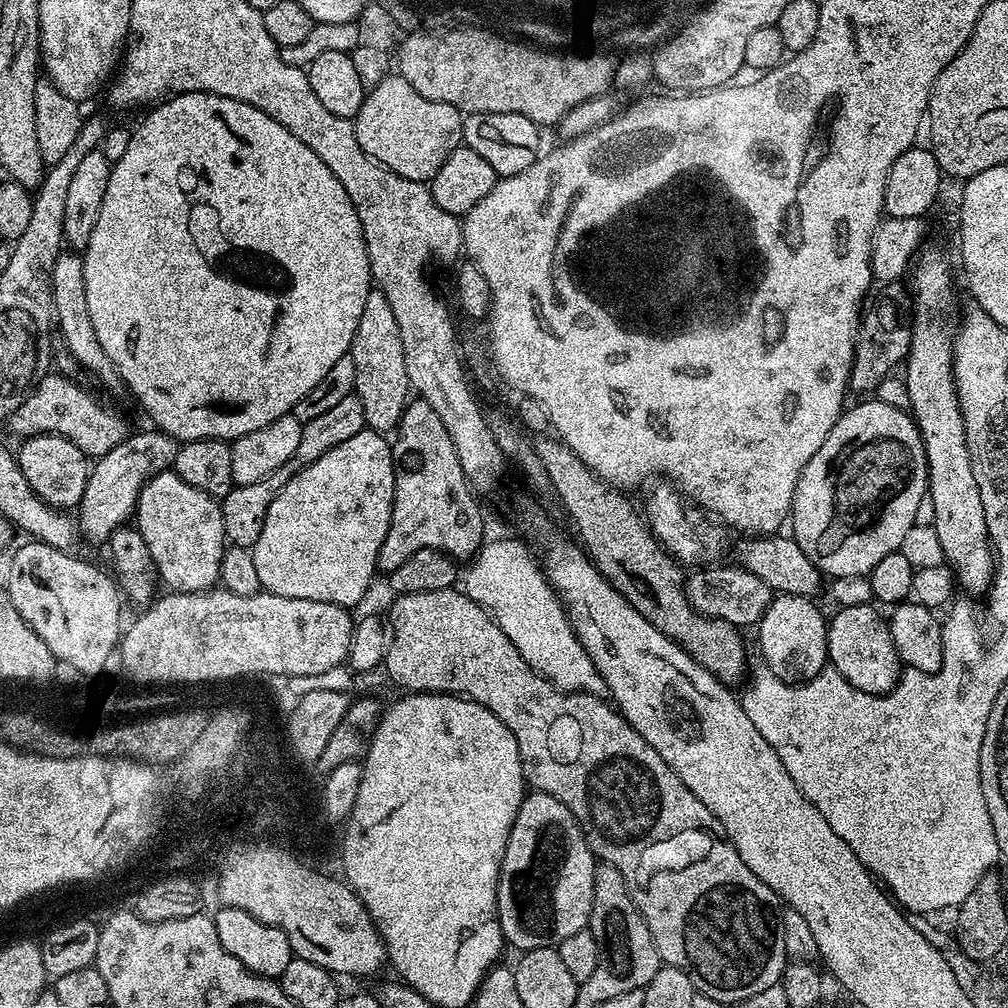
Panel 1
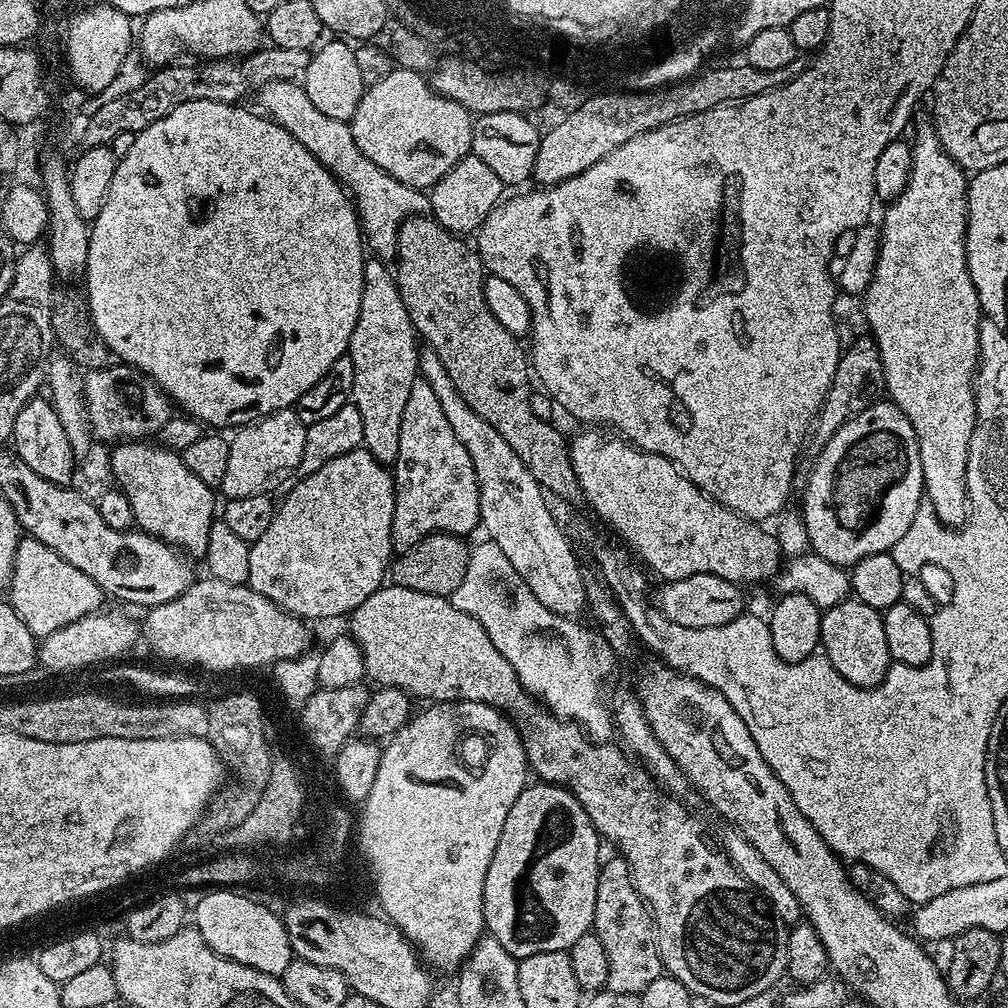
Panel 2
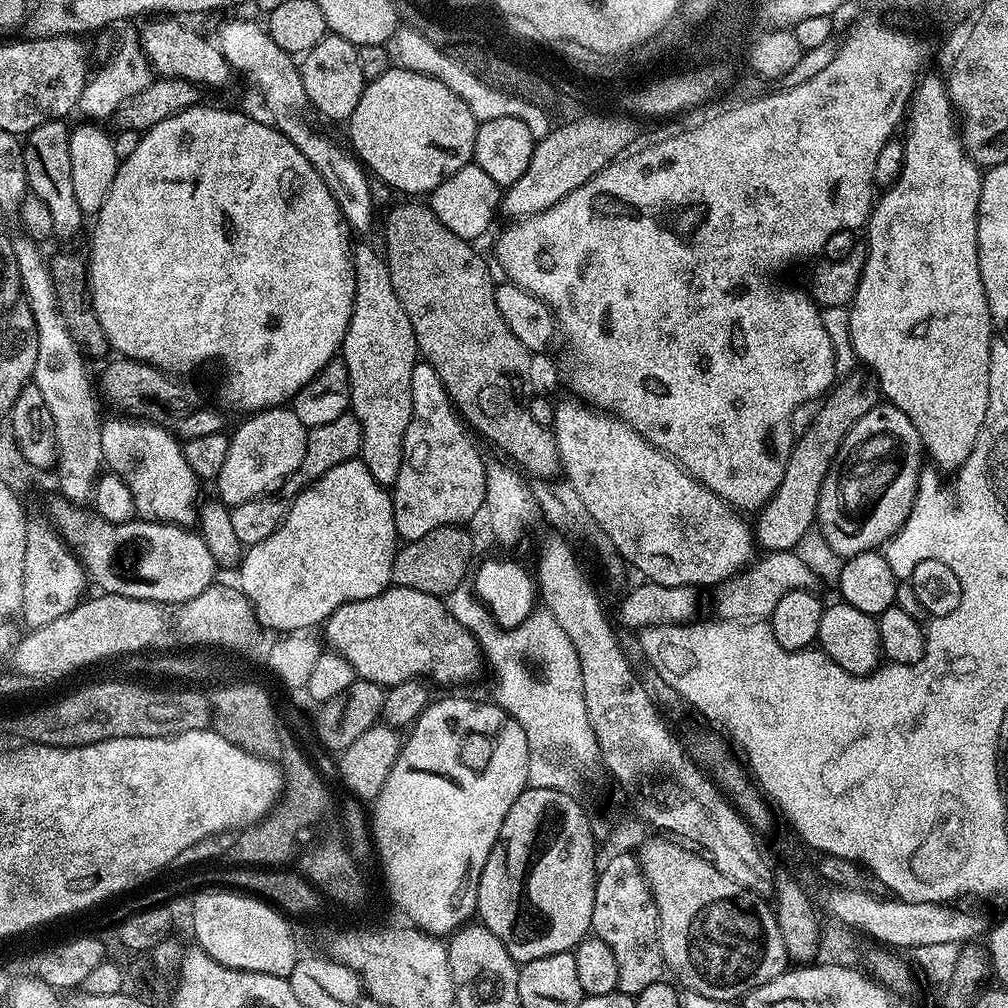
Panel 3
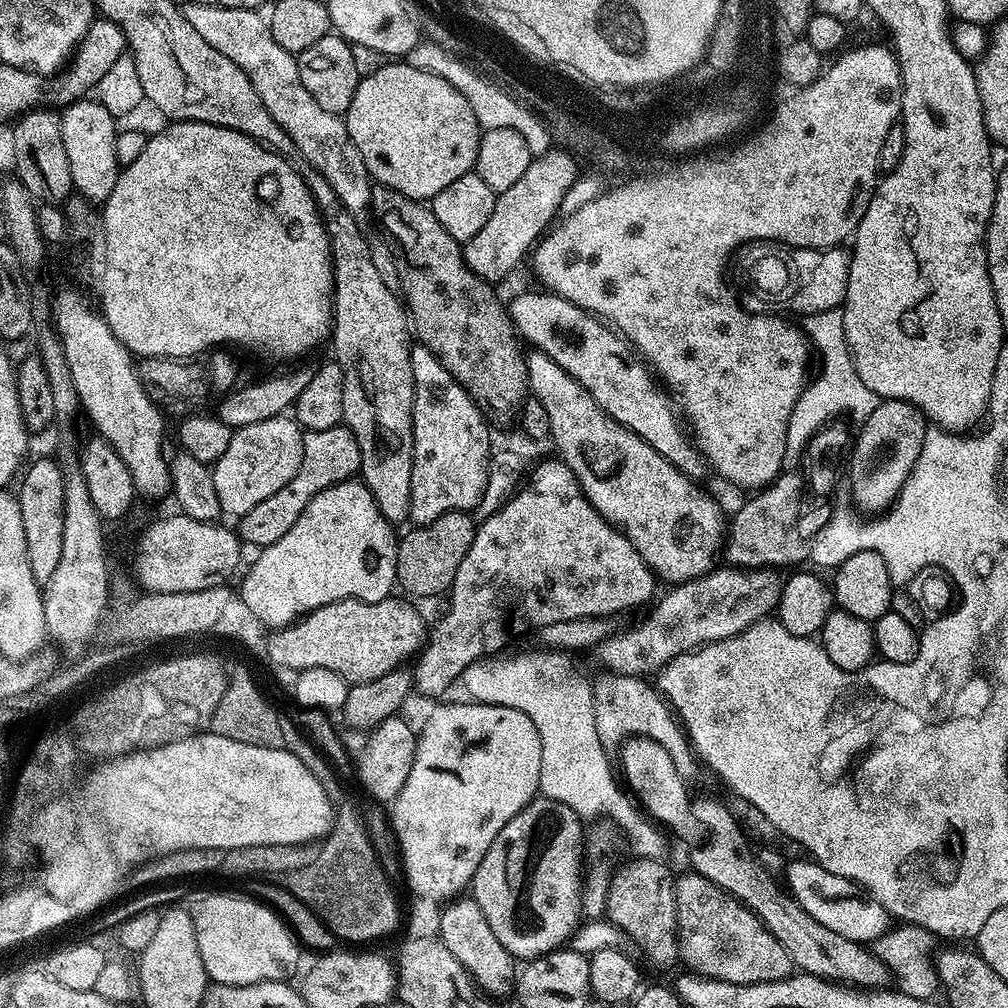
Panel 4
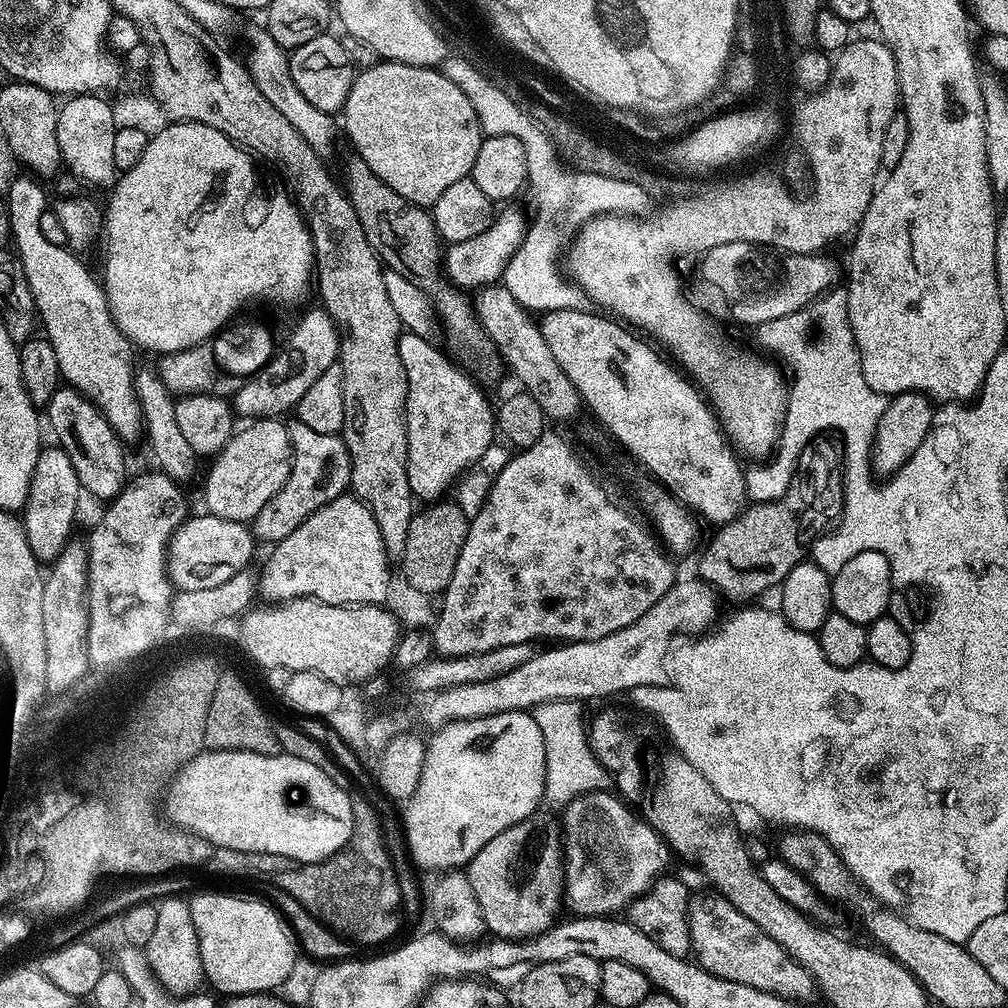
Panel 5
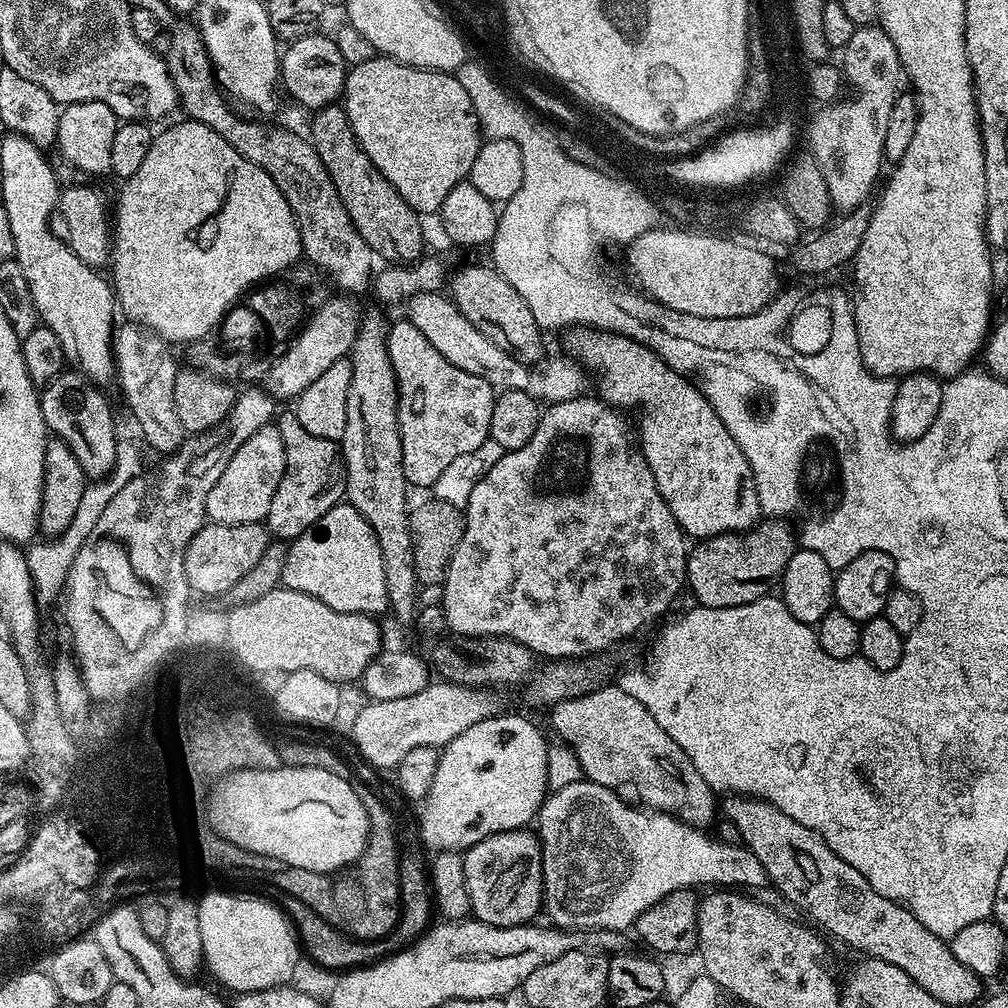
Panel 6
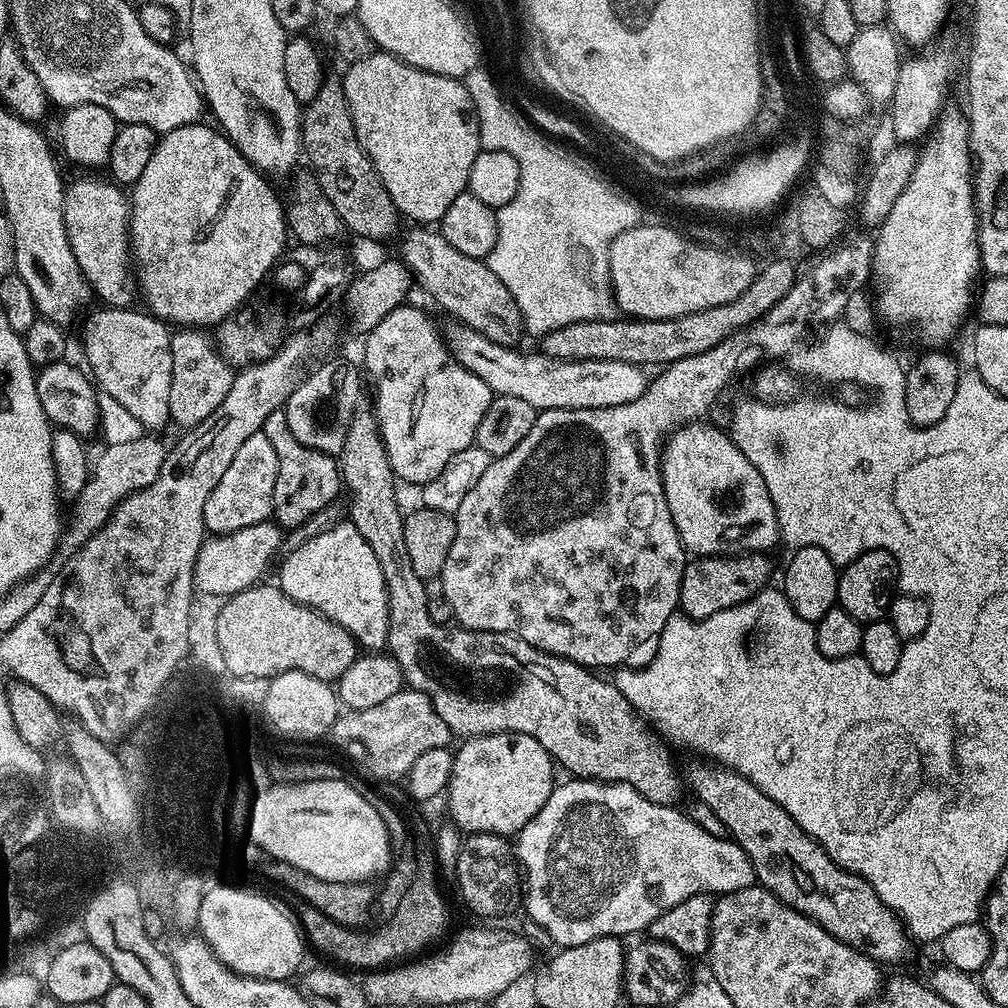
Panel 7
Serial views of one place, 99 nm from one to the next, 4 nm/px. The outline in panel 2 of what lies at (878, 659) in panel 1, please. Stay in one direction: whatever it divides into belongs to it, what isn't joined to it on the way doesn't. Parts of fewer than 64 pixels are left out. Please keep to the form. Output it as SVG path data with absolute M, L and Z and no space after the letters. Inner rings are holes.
M849 598L843 600L838 606L823 609L820 617L820 644L823 655L856 688L873 688L878 686L886 678L888 667L894 663L890 654L890 646L886 646L886 630L884 629L884 617L881 609L874 606L866 606L866 602Z

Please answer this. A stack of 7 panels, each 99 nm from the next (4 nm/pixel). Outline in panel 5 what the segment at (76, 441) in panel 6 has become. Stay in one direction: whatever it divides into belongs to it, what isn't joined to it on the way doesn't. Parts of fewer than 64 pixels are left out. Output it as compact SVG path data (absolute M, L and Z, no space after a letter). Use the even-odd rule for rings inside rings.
M62 386L46 406L48 420L56 432L57 443L64 447L74 465L81 489L88 495L110 502L123 491L128 480L123 443L106 418L79 391Z

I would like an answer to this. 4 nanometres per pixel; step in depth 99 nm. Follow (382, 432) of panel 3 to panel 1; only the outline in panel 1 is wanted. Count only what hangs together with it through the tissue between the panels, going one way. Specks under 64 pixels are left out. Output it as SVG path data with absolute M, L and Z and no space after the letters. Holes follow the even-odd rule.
M374 290L366 298L366 306L362 306L362 318L358 322L358 330L352 339L352 347L350 354L354 358L354 370L356 371L356 390L354 395L362 402L362 410L364 411L364 422L367 427L371 428L373 432L383 432L385 434L391 433L399 425L402 414L404 413L404 406L410 399L410 385L408 382L408 375L406 374L406 358L402 354L402 334L398 334L398 321L394 318L394 310L390 310L390 302L386 300L386 294L379 290Z

